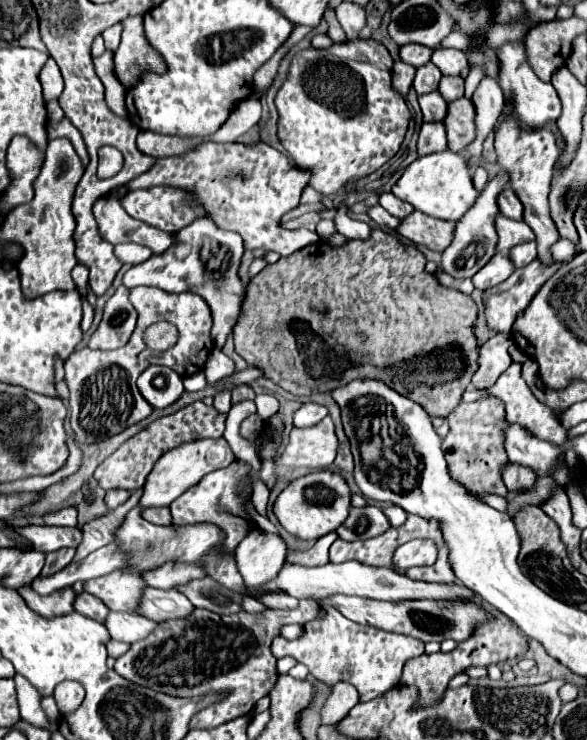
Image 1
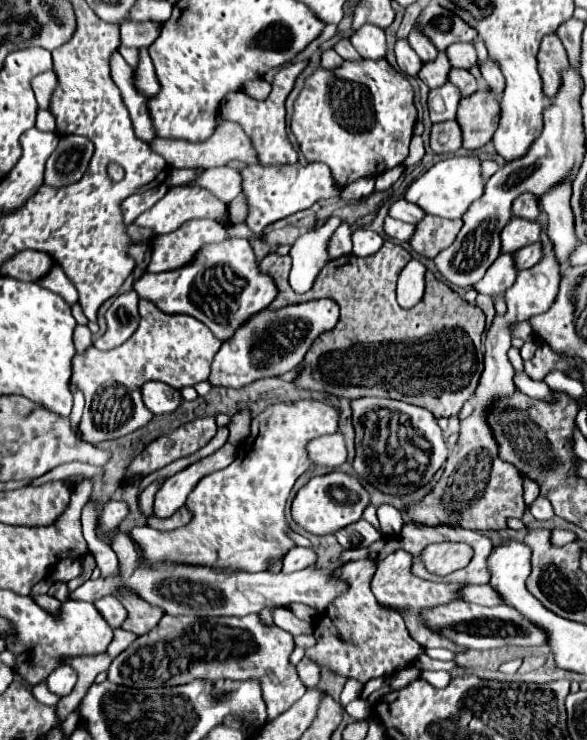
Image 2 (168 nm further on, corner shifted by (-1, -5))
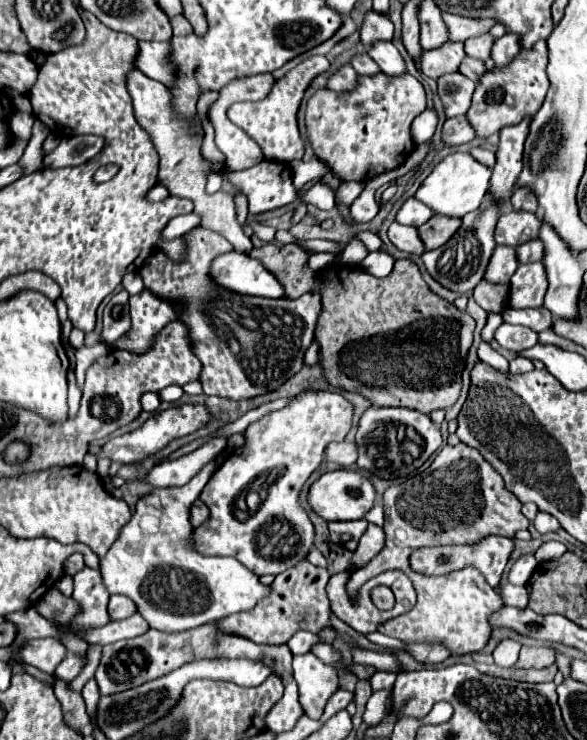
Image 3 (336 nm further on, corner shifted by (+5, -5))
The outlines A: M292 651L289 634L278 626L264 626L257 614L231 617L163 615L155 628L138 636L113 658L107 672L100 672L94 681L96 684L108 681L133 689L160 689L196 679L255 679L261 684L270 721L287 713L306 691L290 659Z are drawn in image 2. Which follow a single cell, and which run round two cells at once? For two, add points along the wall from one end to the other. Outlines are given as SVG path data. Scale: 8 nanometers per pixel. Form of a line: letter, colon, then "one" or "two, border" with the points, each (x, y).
A: one

